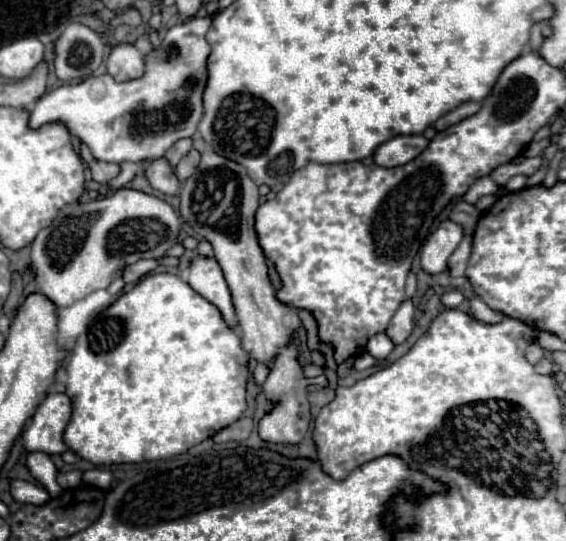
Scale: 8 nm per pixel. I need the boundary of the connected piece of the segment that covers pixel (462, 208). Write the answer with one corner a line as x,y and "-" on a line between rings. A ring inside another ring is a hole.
459,202
451,210
451,220
455,224
459,224
467,236
473,236
475,228
479,224
479,218
481,218
481,212
475,206
467,204
467,202

